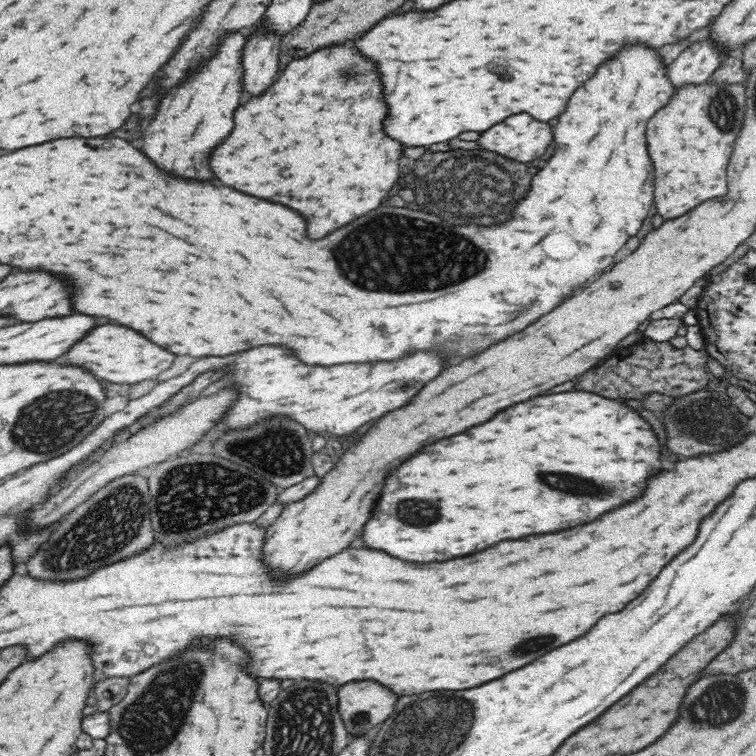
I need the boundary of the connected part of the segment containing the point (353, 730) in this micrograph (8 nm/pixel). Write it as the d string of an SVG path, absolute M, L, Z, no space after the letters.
M348 682L338 688L340 714L346 722L349 736L376 732L376 724L383 723L394 710L396 694L378 682Z

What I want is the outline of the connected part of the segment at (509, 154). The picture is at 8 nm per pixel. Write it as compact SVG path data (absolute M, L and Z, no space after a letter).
M526 112L506 118L504 122L492 126L492 130L480 136L480 146L484 150L515 162L532 162L534 156L541 157L550 144L550 126L532 118Z

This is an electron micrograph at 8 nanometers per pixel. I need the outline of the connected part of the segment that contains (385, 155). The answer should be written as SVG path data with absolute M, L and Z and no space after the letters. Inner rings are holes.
M330 46L308 58L290 62L262 96L237 106L232 134L212 152L212 172L240 192L300 212L308 220L306 236L312 240L320 240L350 220L378 208L400 178L398 158L404 148L382 132L386 104L382 100L380 78L372 70L374 64L364 60L352 46ZM340 72L348 72L350 78L344 78Z

